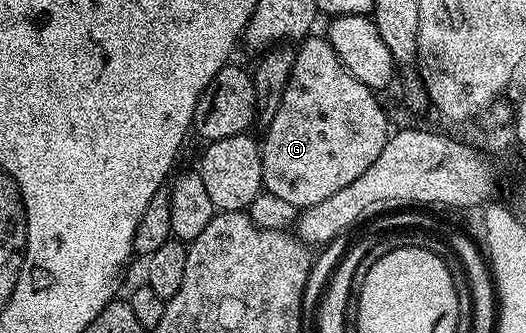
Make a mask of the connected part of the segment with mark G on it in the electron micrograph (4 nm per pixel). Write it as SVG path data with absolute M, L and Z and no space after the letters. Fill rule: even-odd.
M305 37L295 47L292 74L273 122L263 131L260 151L264 190L298 208L322 204L326 196L334 196L334 192L358 180L358 176L378 160L378 152L382 152L390 137L388 118L376 99L379 98L377 91L366 88L362 80L348 71L342 60L338 60L338 52L334 52L327 37L316 37Z

